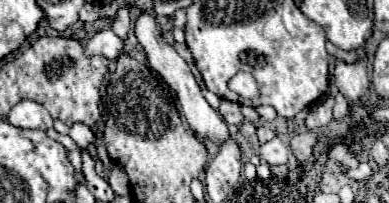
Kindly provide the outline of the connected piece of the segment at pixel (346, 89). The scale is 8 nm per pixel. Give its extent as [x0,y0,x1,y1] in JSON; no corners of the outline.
[333,62,369,104]

